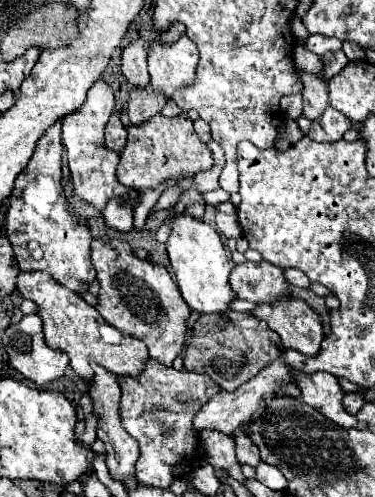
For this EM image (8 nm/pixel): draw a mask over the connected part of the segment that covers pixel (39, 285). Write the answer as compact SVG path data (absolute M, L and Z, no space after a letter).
M20 271L18 281L16 281L16 291L24 297L30 299L38 305L40 309L40 319L42 319L42 329L46 343L52 347L58 347L70 355L70 365L72 369L86 381L92 379L92 369L90 361L96 361L98 365L106 367L110 373L118 375L140 375L144 369L144 361L148 359L146 345L126 333L120 333L118 329L112 329L106 325L102 315L88 305L82 297L78 297L74 291L66 289L64 285L58 285L48 273L42 271Z

